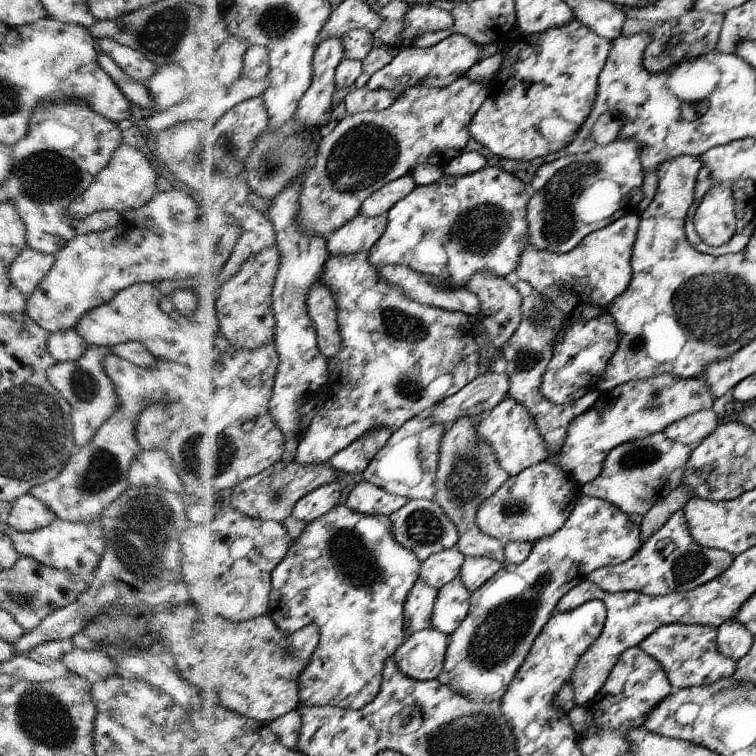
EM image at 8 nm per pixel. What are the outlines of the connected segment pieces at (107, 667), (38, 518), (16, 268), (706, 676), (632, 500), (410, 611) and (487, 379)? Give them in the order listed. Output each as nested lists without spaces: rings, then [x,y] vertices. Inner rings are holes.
[[[72,647],[72,650],[62,656],[61,661],[66,665],[68,672],[87,678],[91,683],[119,677],[112,658],[99,650],[87,651]]]
[[[29,492],[11,503],[12,510],[7,518],[7,525],[18,532],[34,532],[40,530],[57,519],[56,513],[41,500]]]
[[[25,248],[10,266],[8,276],[14,282],[14,286],[29,297],[48,276],[55,262],[55,255]]]
[[[670,623],[654,629],[638,644],[663,666],[675,690],[706,686],[735,673],[736,661],[718,648],[718,630],[712,626]]]
[[[664,432],[619,445],[607,455],[603,471],[587,485],[581,485],[582,495],[603,499],[626,515],[645,515],[658,501],[682,484],[683,471],[691,459],[693,448],[668,439]]]
[[[420,580],[405,609],[406,634],[408,637],[433,626],[436,604],[439,602],[440,590]]]
[[[506,372],[484,373],[475,382],[470,382],[459,393],[443,400],[430,415],[434,423],[452,427],[464,415],[480,415],[493,410],[509,395],[511,380]]]

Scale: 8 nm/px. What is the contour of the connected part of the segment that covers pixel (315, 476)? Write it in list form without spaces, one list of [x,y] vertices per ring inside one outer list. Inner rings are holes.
[[[282,460],[269,470],[239,484],[231,490],[225,500],[236,507],[236,510],[246,513],[251,518],[285,523],[289,517],[293,517],[301,499],[323,485],[335,482],[342,474],[338,473],[331,464],[304,467],[297,460],[292,463],[284,463]]]

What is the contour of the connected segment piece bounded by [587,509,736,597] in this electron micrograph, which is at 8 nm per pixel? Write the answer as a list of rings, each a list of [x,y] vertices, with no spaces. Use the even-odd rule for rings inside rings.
[[[681,509],[674,512],[658,532],[654,532],[643,545],[640,545],[638,553],[628,561],[597,569],[587,579],[607,593],[635,591],[652,597],[676,592],[687,594],[730,569],[735,557],[727,550],[708,550],[696,543],[691,538],[685,512]]]

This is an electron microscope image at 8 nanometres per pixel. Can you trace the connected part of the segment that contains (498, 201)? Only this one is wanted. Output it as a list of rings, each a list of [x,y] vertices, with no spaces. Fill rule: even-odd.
[[[496,166],[484,167],[478,173],[462,177],[446,173],[436,184],[418,185],[410,196],[390,210],[387,232],[372,248],[370,262],[379,269],[390,265],[408,266],[424,276],[438,278],[440,286],[450,288],[466,287],[480,272],[510,279],[510,275],[519,268],[520,257],[529,244],[527,208],[530,200],[530,186],[516,175]]]

